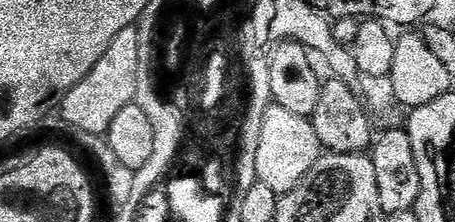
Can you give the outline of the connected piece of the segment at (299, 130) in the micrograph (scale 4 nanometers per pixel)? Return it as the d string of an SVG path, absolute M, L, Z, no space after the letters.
M275 102L267 105L258 139L255 179L259 183L270 186L270 190L274 190L277 197L287 194L322 154L318 134L314 134L311 119L294 114L286 110L286 106L278 106Z

